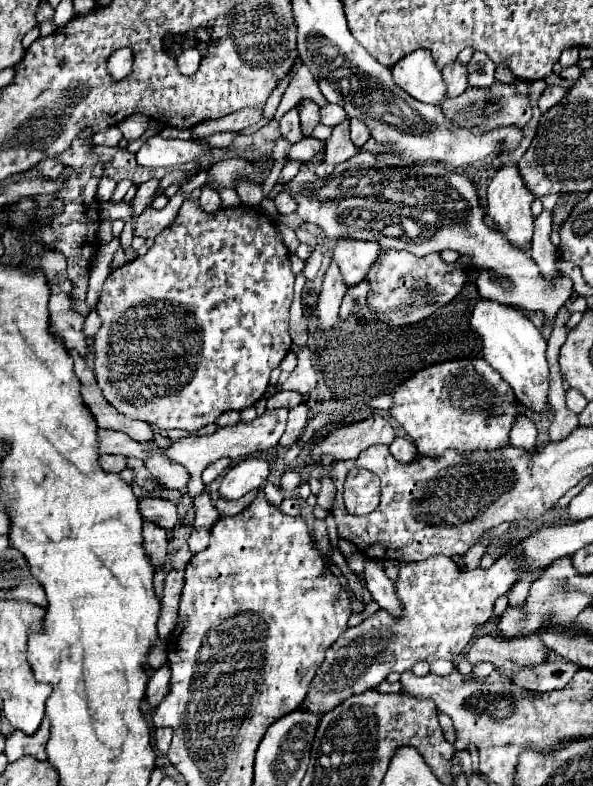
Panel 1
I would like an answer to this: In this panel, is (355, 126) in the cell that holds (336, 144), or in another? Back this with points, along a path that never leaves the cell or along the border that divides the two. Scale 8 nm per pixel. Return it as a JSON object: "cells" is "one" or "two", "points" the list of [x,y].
{"cells":"two","points":[[349,121],[350,138],[352,139],[352,142],[360,150]]}

